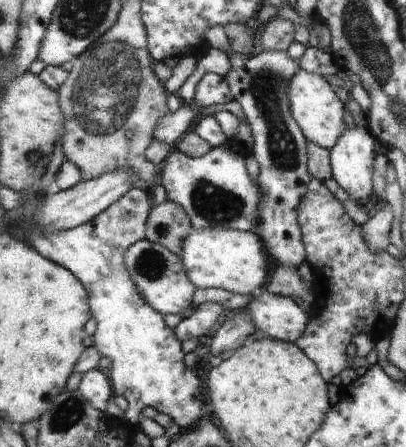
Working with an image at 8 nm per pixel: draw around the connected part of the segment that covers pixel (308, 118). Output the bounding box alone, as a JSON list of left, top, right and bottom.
[289,70,344,151]

